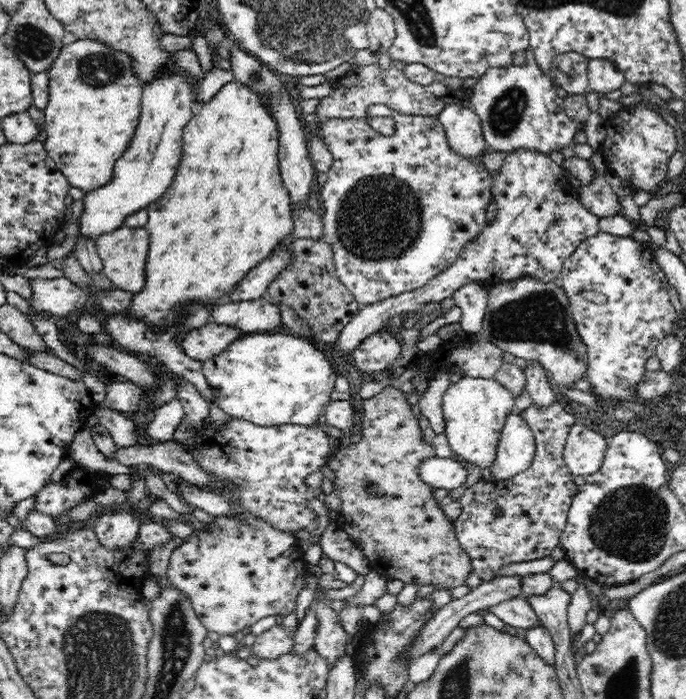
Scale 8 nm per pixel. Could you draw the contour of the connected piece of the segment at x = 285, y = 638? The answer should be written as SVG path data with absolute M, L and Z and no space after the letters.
M275 624L267 632L253 638L251 654L256 658L278 658L288 654L294 645L296 630L286 629L282 624Z

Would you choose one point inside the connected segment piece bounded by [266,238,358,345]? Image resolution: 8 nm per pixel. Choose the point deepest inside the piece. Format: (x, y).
(309, 286)

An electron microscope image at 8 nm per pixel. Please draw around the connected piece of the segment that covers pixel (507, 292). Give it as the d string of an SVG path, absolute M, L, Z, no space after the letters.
M526 276L490 286L488 306L486 306L480 335L486 341L493 342L502 351L512 353L515 357L524 358L527 361L538 361L544 370L548 370L548 376L552 378L552 382L559 386L574 388L576 380L586 378L588 351L574 324L568 296L558 281L544 282L537 280L534 276Z

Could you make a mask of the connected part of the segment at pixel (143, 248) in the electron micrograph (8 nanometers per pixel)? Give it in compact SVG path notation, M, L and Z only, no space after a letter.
M124 224L108 234L98 236L95 247L103 262L102 272L112 281L114 287L136 294L146 286L145 264L149 251L149 234L145 227L130 228Z

